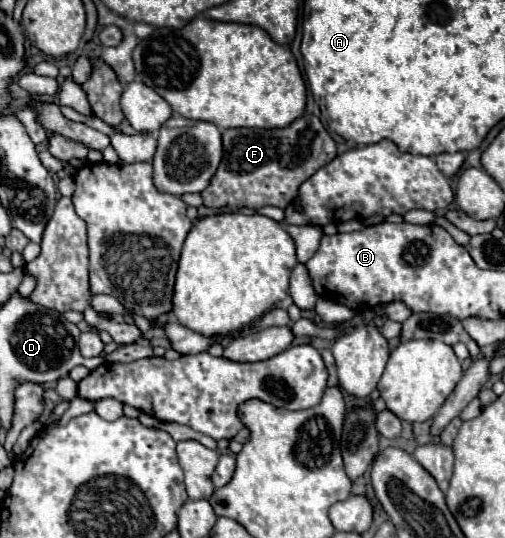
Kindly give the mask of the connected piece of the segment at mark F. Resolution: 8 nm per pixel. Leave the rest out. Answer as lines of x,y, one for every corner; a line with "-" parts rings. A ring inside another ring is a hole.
302,115
282,129
226,129
222,133
224,155
210,185
200,193
206,207
260,209
274,205
284,209
302,181
336,157
336,143
316,115

